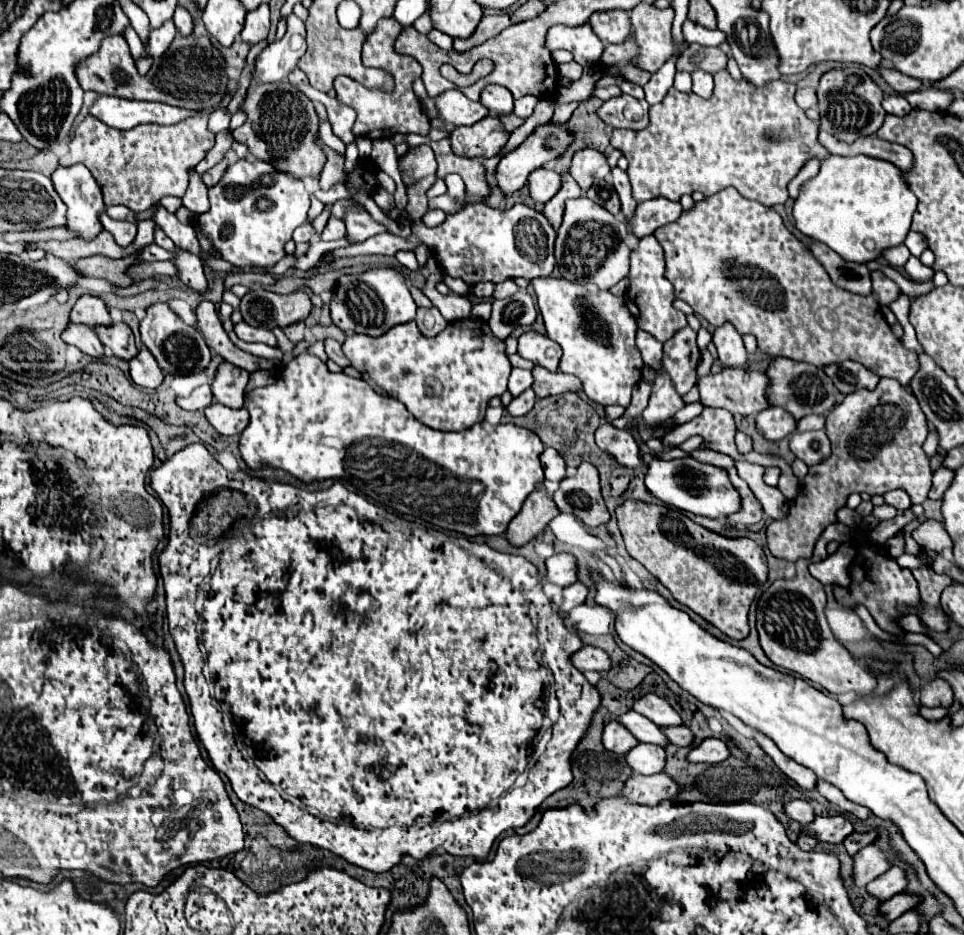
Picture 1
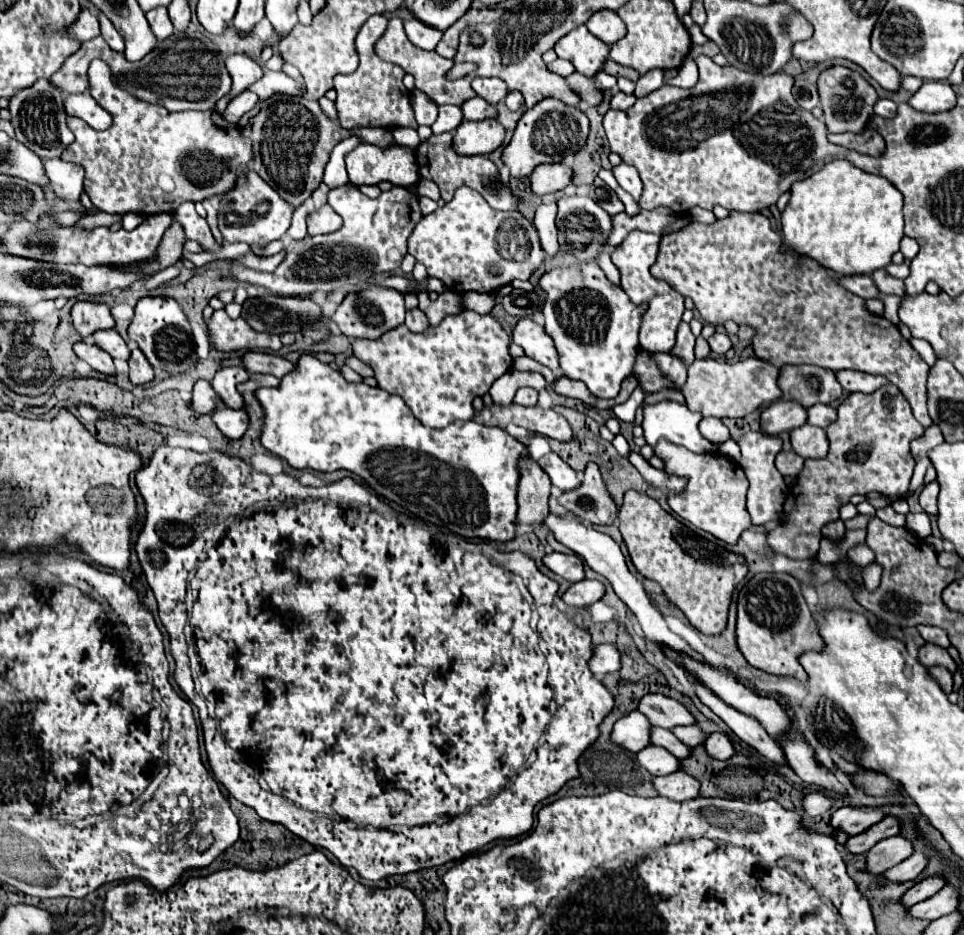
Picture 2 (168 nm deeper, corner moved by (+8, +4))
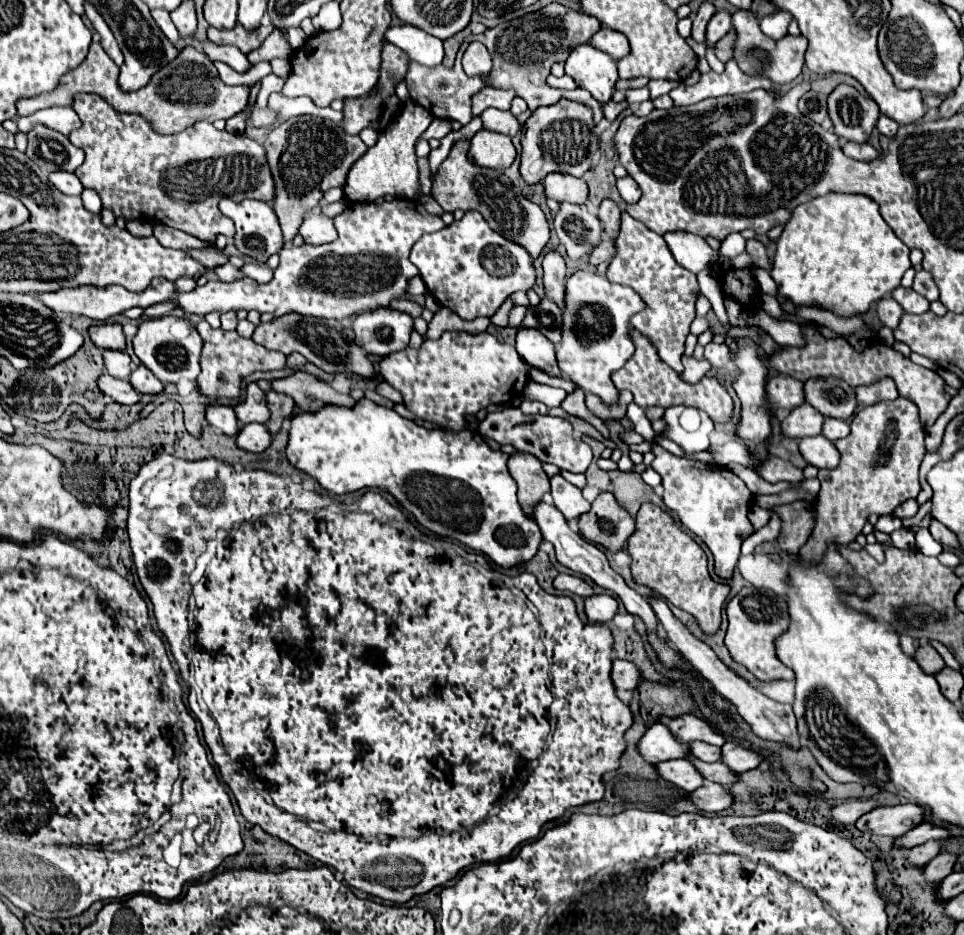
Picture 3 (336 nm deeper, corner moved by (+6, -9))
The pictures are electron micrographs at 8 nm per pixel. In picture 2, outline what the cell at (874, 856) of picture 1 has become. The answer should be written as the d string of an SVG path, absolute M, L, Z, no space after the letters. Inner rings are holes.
M901 835L887 837L879 841L869 853L867 853L867 867L873 873L885 873L887 869L895 867L897 863L905 861L909 855L913 855L913 843Z

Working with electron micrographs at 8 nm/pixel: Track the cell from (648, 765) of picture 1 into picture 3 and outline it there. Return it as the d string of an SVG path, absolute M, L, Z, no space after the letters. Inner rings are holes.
M665 760L657 764L655 770L665 782L685 792L693 792L703 786L703 776L693 768L693 764L689 764L689 760Z

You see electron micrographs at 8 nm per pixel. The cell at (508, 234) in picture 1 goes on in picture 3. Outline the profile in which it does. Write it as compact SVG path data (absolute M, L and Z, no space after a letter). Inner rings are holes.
M469 210L461 220L441 228L441 232L437 230L417 240L411 250L411 262L419 268L429 294L465 320L493 316L509 294L531 290L537 280L531 254L491 230L477 210Z

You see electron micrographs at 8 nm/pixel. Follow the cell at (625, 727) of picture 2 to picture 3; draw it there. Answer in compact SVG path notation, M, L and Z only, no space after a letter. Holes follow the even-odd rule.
M655 722L653 726L647 728L647 732L641 736L637 748L639 748L641 758L649 764L659 764L659 762L671 760L671 758L685 758L689 754L689 746L675 740L671 736L671 732L659 722Z

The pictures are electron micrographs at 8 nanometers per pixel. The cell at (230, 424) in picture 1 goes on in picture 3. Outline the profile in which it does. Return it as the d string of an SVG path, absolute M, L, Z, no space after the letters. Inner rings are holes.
M245 424L241 426L241 430L237 432L235 436L235 442L241 450L247 450L247 452L263 452L269 442L271 442L271 436L265 428L265 424Z

